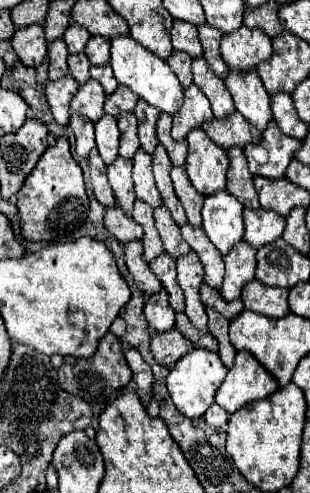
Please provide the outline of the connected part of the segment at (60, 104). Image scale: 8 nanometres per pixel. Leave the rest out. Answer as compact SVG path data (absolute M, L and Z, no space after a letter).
M71 75L47 83L47 87L45 87L47 103L51 105L53 119L59 125L67 125L69 123L69 101L77 93L77 89L79 89L79 85L77 85L77 81Z

